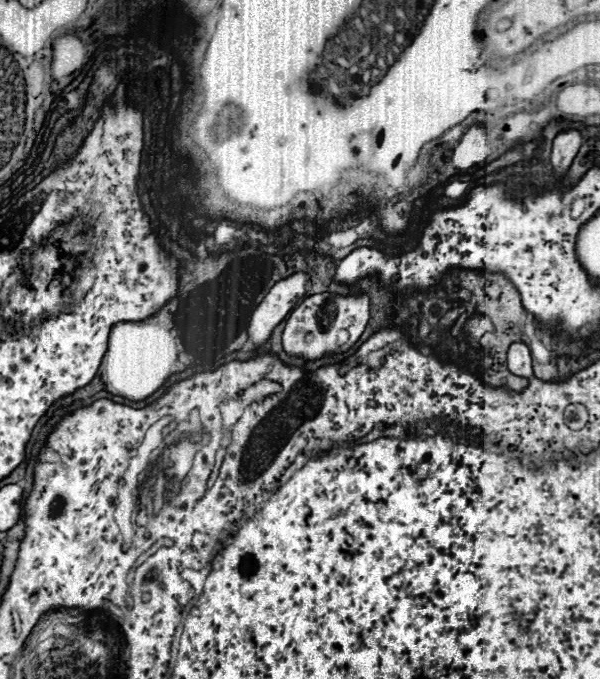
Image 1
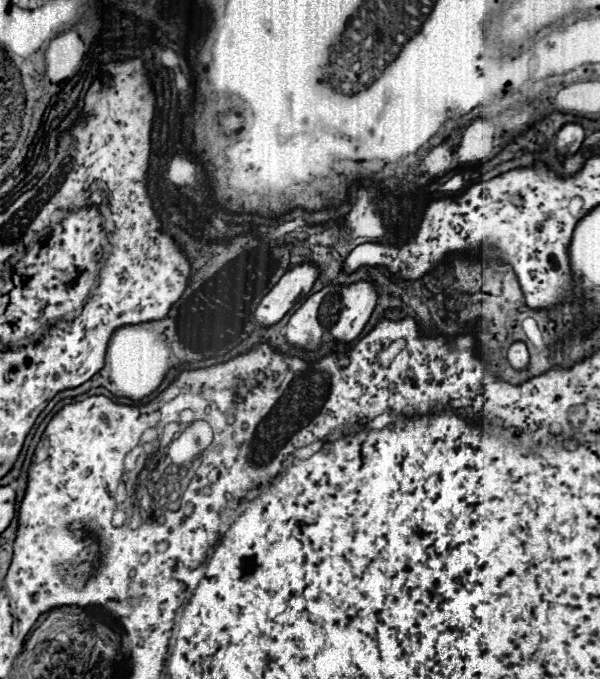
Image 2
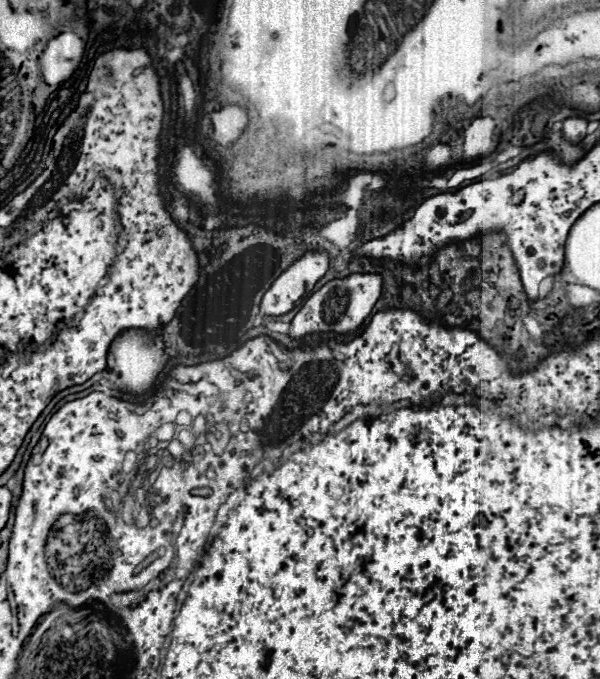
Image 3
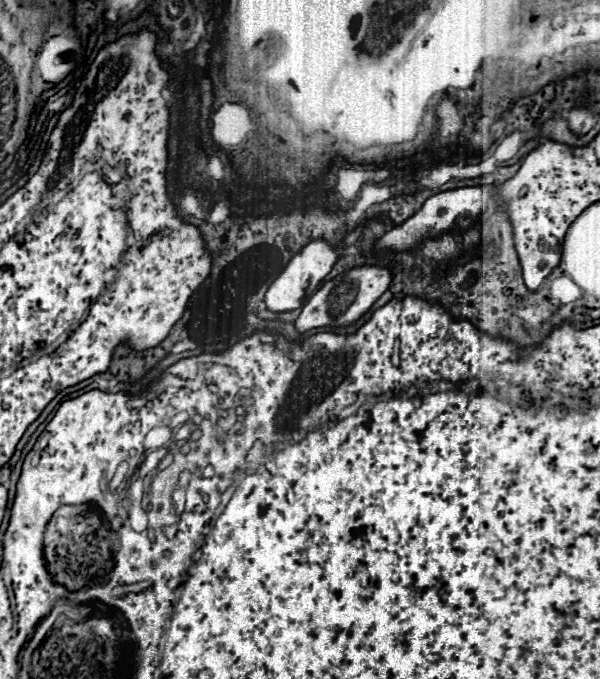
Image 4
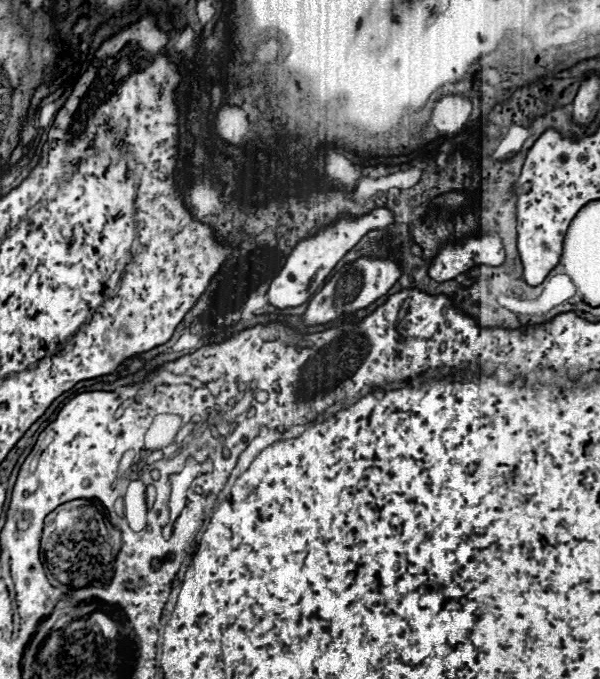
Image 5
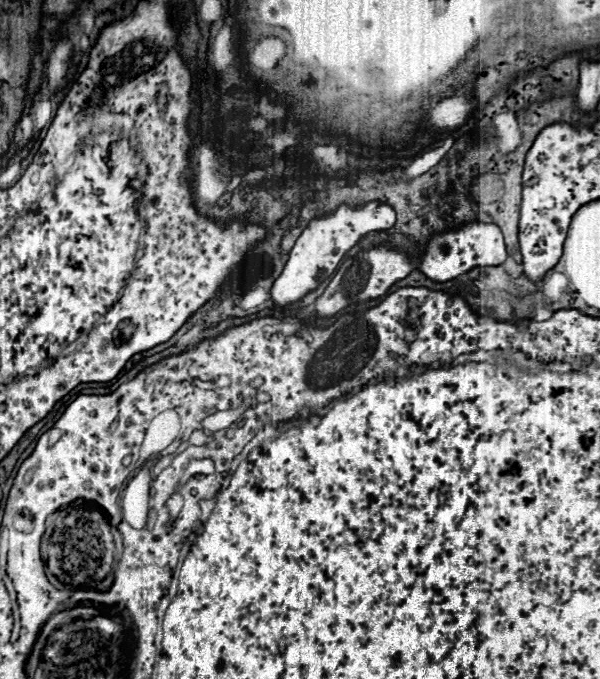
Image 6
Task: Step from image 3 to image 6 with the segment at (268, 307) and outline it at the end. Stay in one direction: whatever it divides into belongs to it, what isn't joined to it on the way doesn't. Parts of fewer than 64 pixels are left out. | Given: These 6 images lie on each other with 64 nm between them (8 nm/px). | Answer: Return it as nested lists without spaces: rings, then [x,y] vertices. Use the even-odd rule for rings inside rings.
[[[370,202],[360,208],[350,206],[338,206],[332,214],[316,218],[308,224],[308,228],[302,232],[302,236],[296,240],[290,258],[282,270],[282,274],[274,280],[274,286],[270,290],[270,298],[276,306],[286,306],[300,302],[308,292],[316,290],[340,264],[344,254],[358,244],[358,240],[374,230],[386,230],[396,224],[396,214],[388,204]]]

